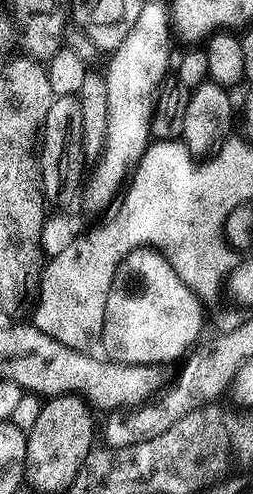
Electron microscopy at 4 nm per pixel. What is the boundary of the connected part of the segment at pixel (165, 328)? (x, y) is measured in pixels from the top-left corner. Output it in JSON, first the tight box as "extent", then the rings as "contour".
{"extent":[99,248,206,368],"contour":[[[152,248],[133,251],[114,269],[107,284],[105,324],[100,325],[99,338],[113,346],[122,344],[122,357],[161,368],[164,362],[184,359],[206,329],[206,303],[177,275],[172,264]]]}

